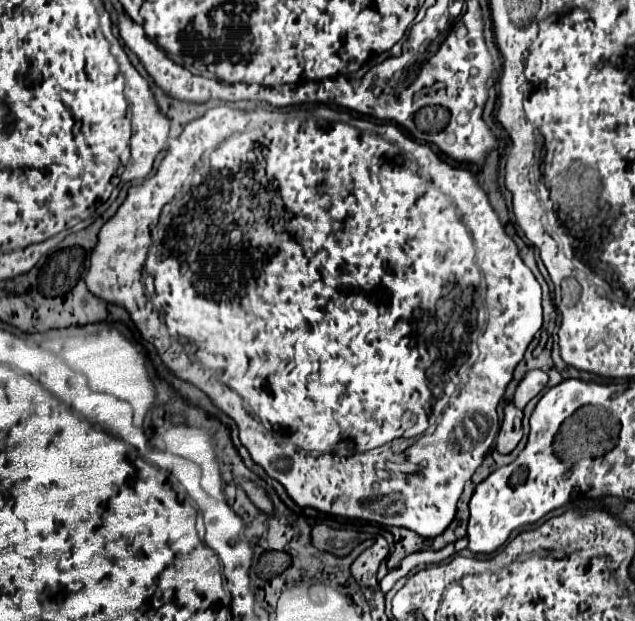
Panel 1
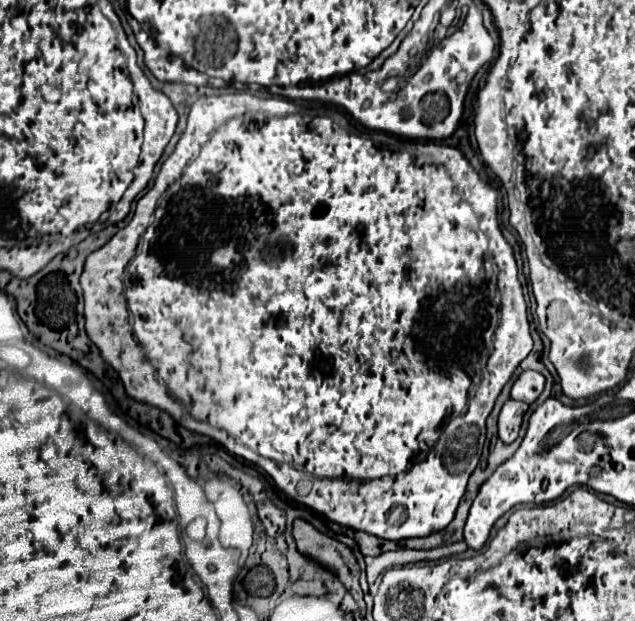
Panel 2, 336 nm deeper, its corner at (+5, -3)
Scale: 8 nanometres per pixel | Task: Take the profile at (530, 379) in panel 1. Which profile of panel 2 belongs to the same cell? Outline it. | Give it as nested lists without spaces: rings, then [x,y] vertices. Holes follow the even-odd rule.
[[[525,370],[515,380],[515,384],[511,388],[511,398],[531,404],[531,402],[535,402],[539,398],[539,394],[543,392],[543,386],[545,386],[545,376],[541,372]]]

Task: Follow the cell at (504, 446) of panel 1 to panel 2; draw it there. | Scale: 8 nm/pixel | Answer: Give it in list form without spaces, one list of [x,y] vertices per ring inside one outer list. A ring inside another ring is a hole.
[[[507,400],[501,408],[501,414],[499,414],[499,438],[503,442],[513,442],[519,434],[519,428],[521,428],[521,422],[523,422],[523,414],[527,412],[527,404],[525,402],[515,402],[515,400]]]

